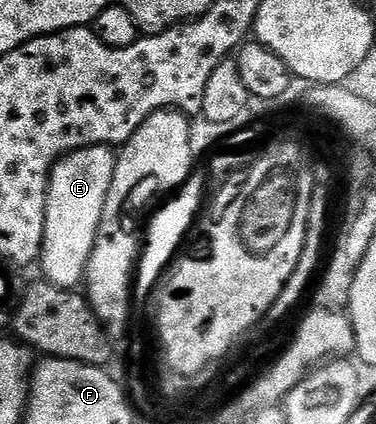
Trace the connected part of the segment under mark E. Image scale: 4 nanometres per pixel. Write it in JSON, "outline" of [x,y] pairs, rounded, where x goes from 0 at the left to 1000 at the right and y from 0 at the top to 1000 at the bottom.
{"outline":[[[218,347],[170,366],[136,403],[125,439],[125,491],[114,505],[114,597],[109,604],[112,656],[122,665],[199,682],[223,665],[231,618],[242,613],[258,540],[269,531],[269,493],[279,493],[279,465],[290,465],[290,436],[301,436],[309,358],[293,347]]]}

